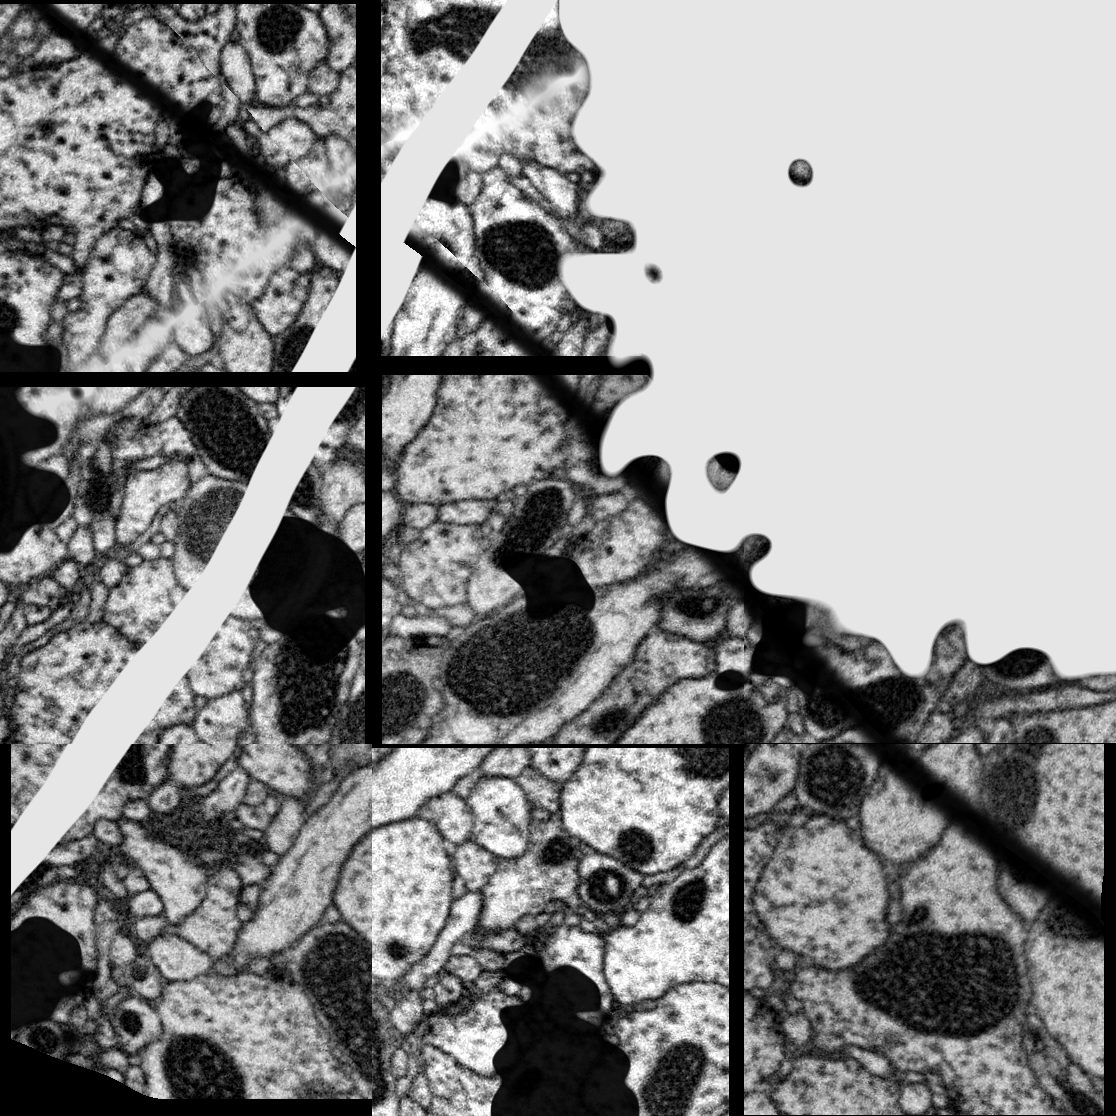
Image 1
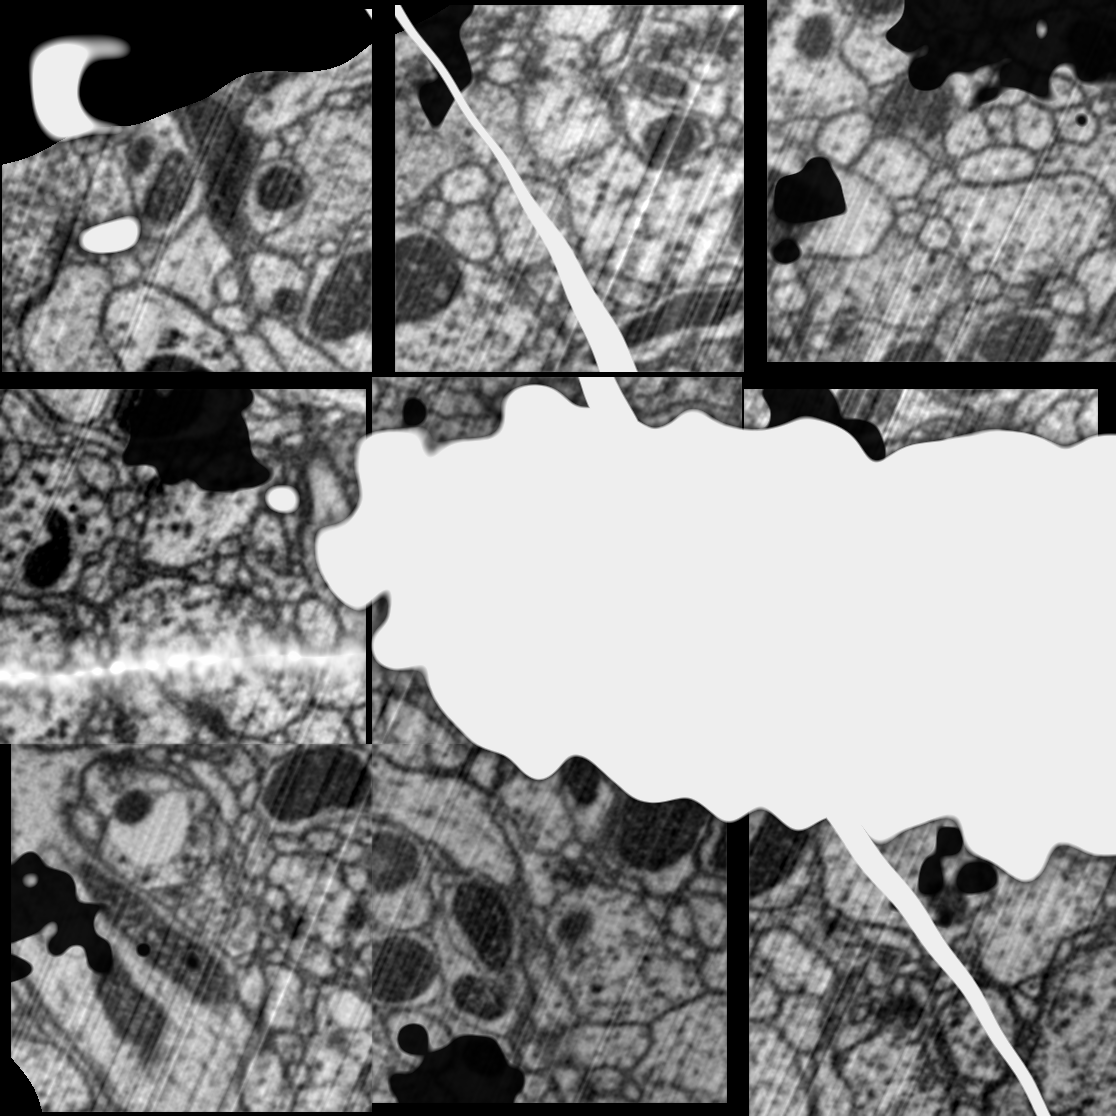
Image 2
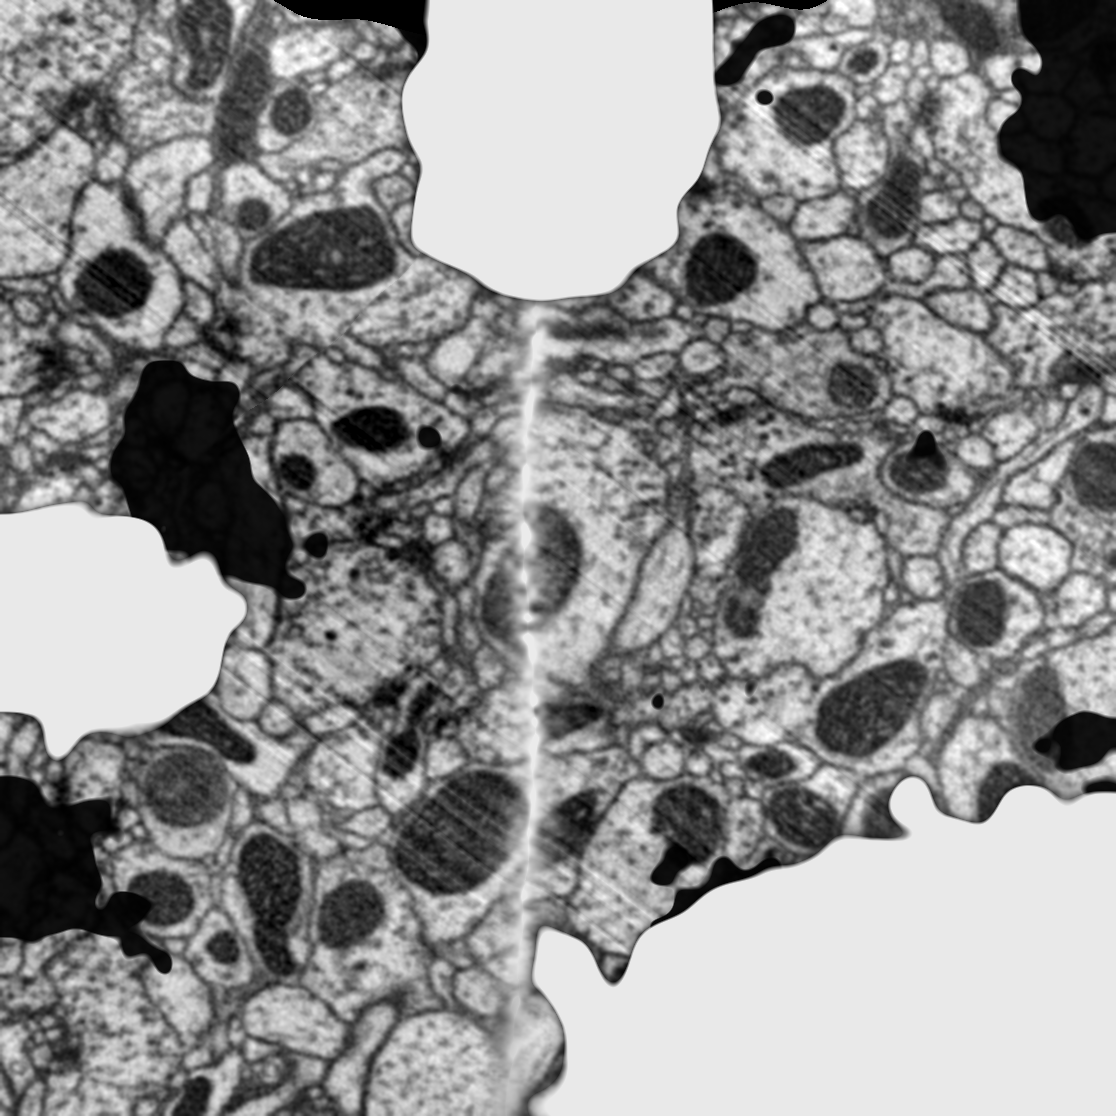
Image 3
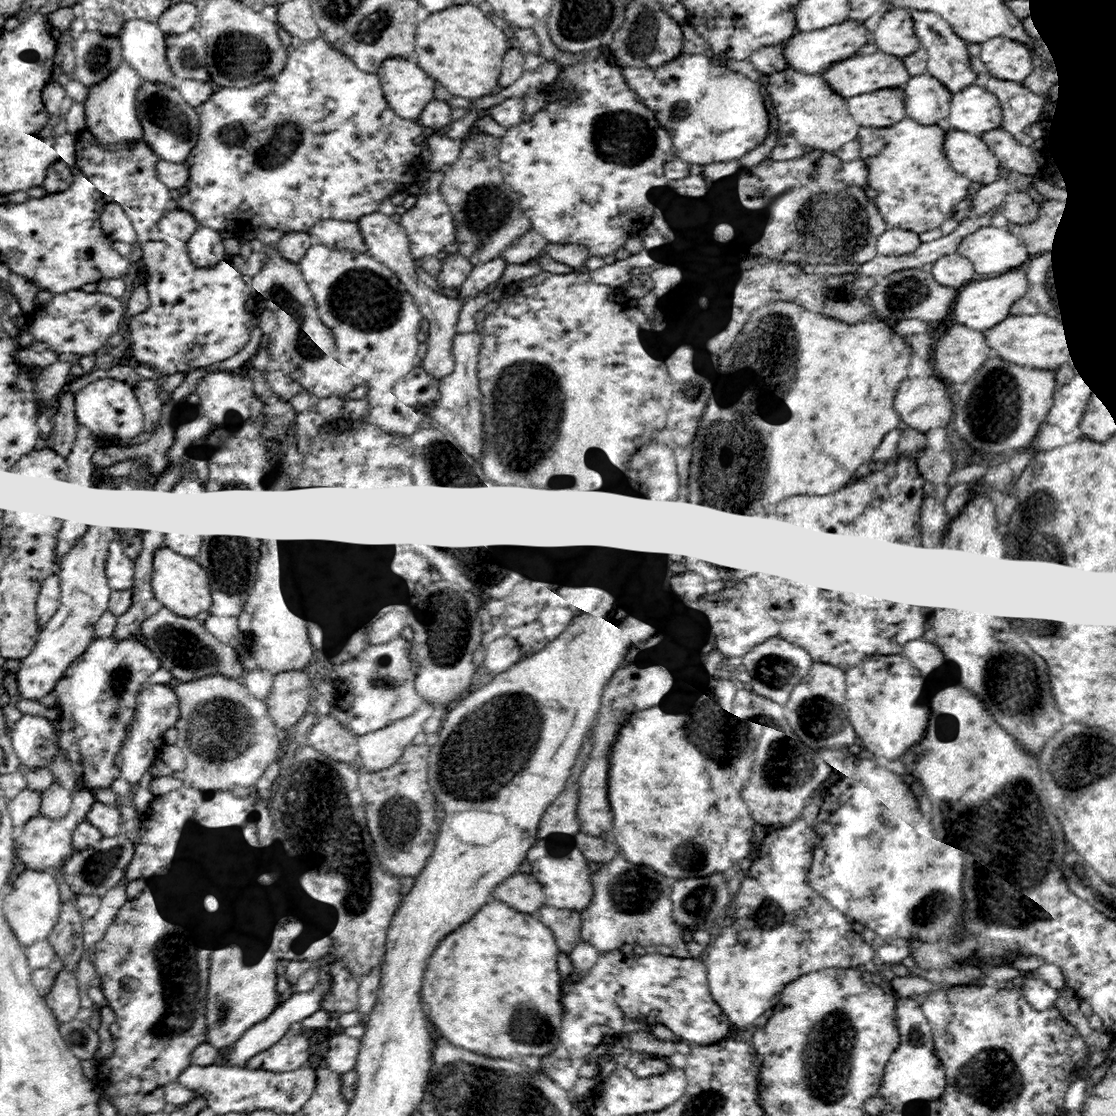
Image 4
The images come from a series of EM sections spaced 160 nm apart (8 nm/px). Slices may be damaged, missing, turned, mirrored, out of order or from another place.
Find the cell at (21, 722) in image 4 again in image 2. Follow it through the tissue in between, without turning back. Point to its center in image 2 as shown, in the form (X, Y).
(251, 983)

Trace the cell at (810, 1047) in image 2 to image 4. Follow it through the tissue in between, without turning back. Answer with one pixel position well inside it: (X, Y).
(566, 924)

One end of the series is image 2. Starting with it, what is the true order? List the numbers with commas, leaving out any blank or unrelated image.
2, 3, 1, 4

